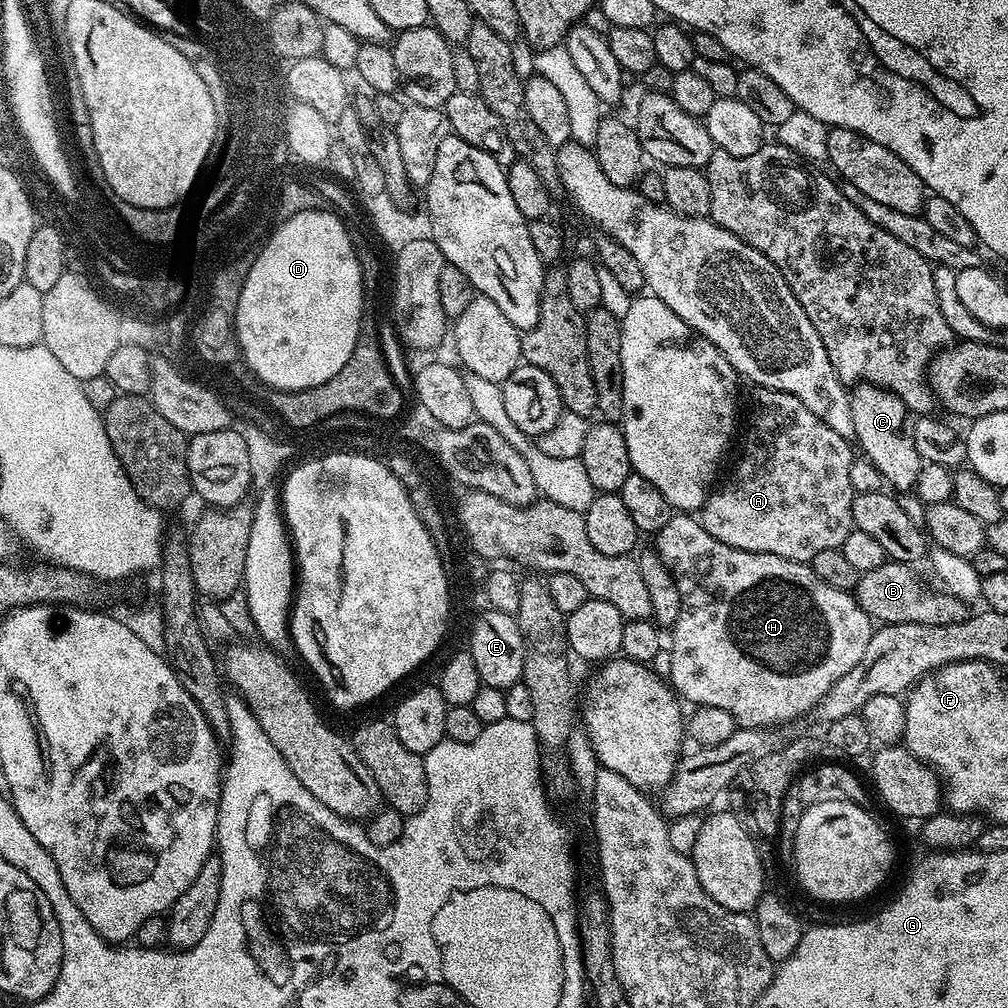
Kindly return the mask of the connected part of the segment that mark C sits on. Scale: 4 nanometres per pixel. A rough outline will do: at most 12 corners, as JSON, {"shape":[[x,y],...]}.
{"shape":[[893,392],[850,398],[855,443],[891,489],[911,491],[923,460]]}

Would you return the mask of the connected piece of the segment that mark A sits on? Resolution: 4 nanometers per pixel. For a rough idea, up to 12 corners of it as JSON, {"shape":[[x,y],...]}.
{"shape":[[760,388],[718,542],[811,562],[852,533],[854,448]]}

